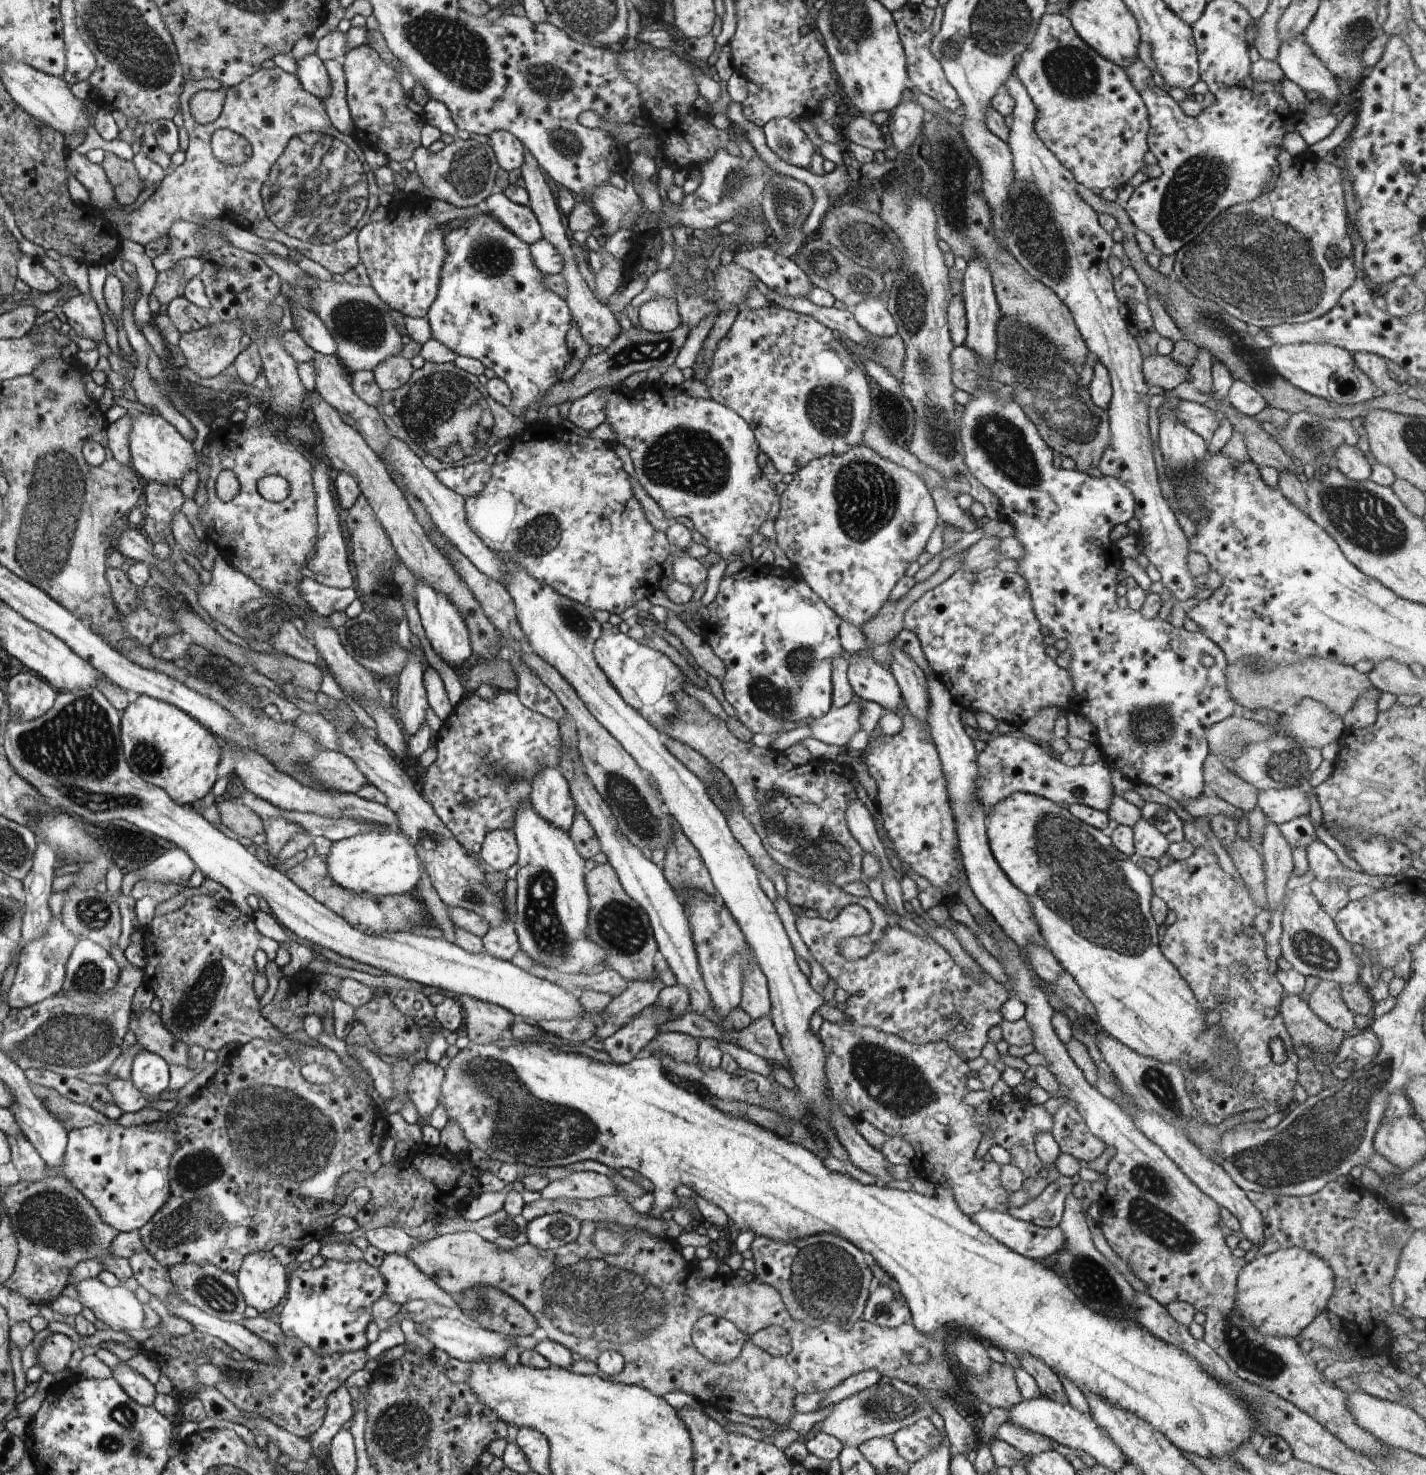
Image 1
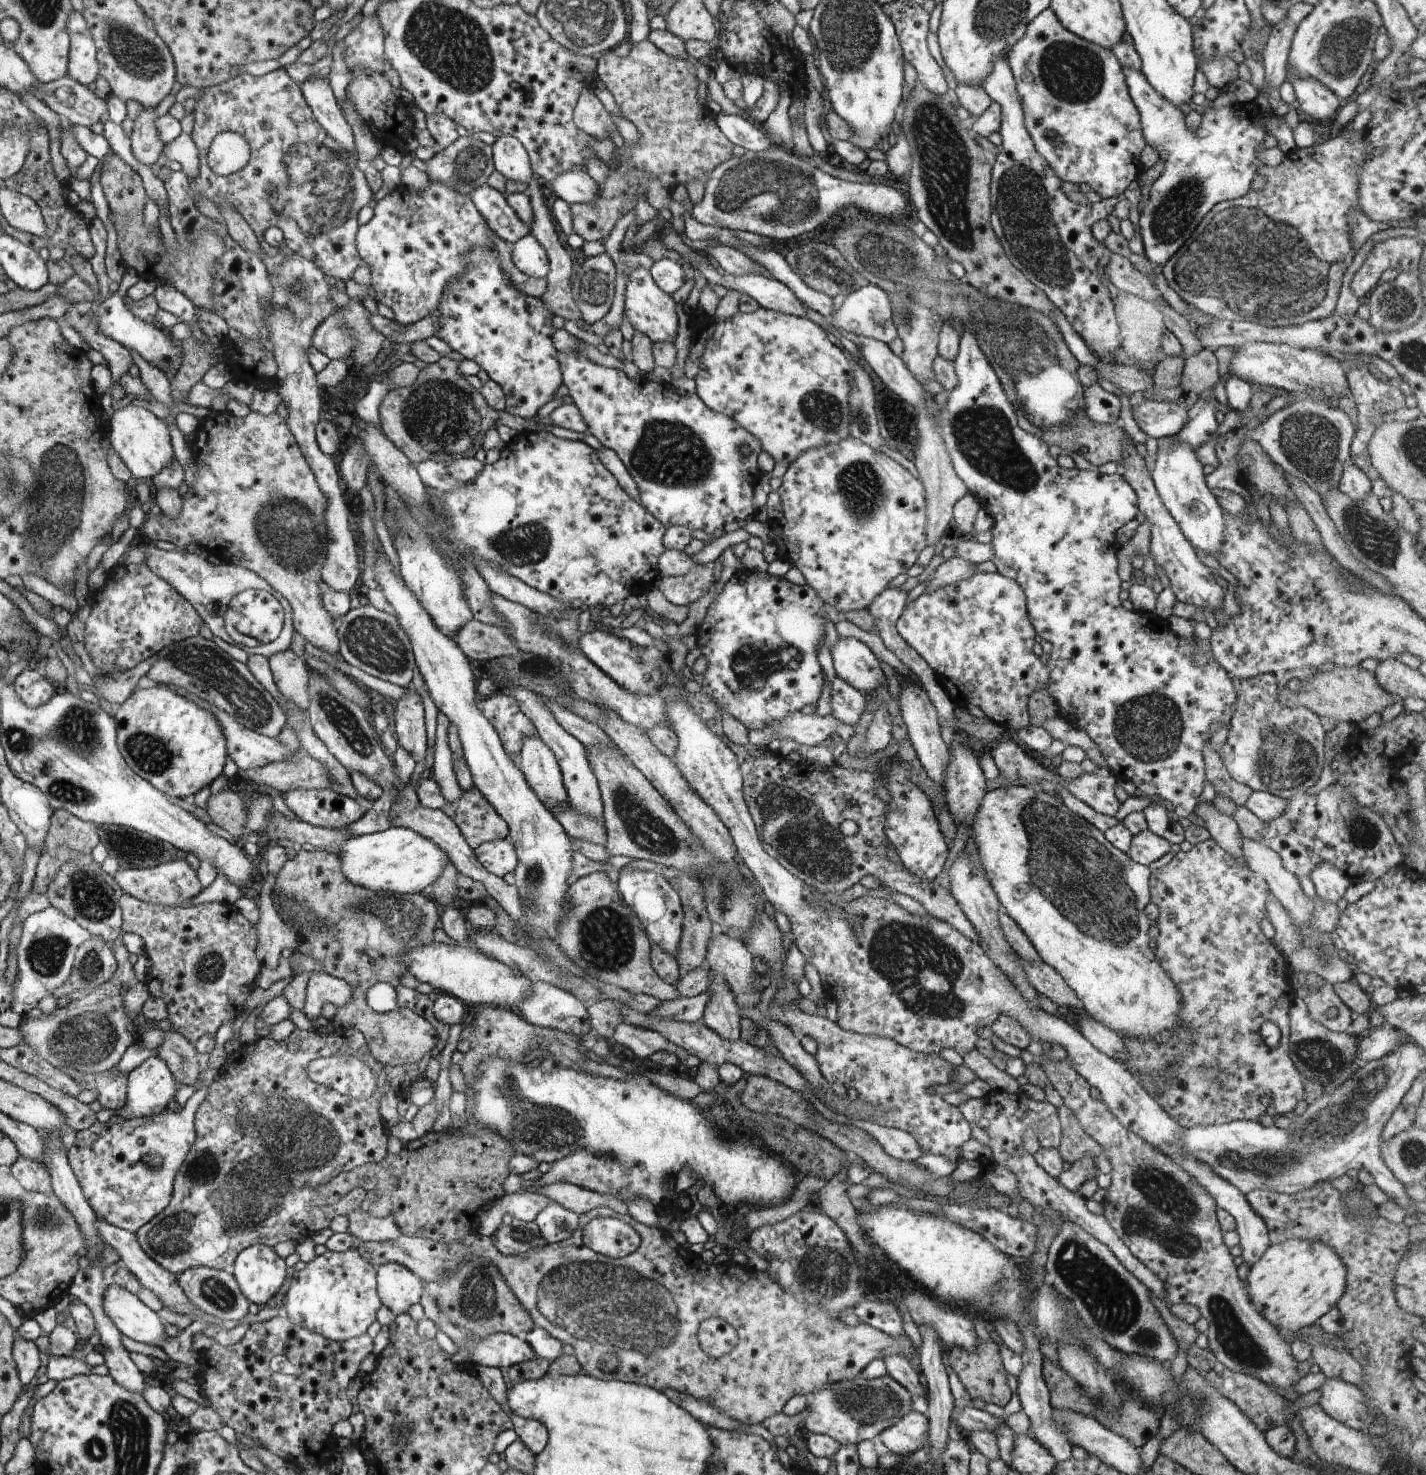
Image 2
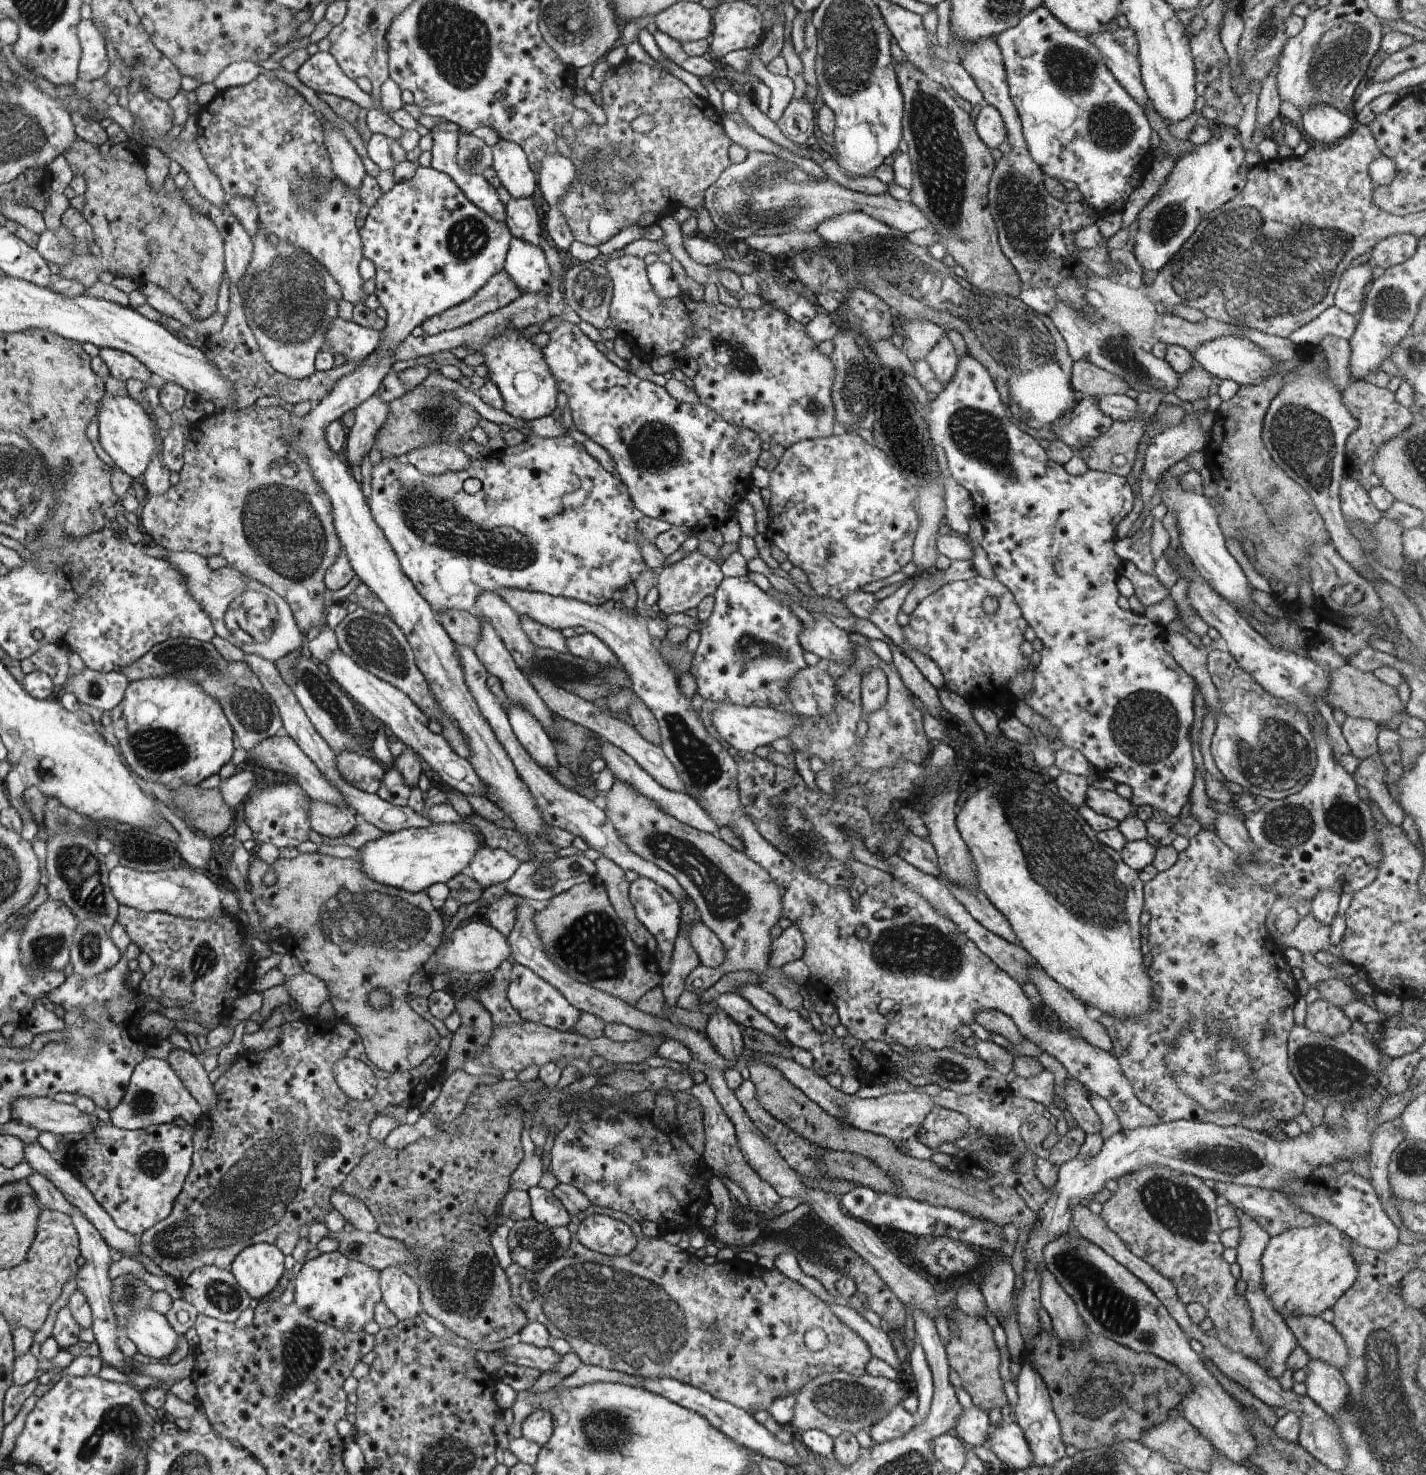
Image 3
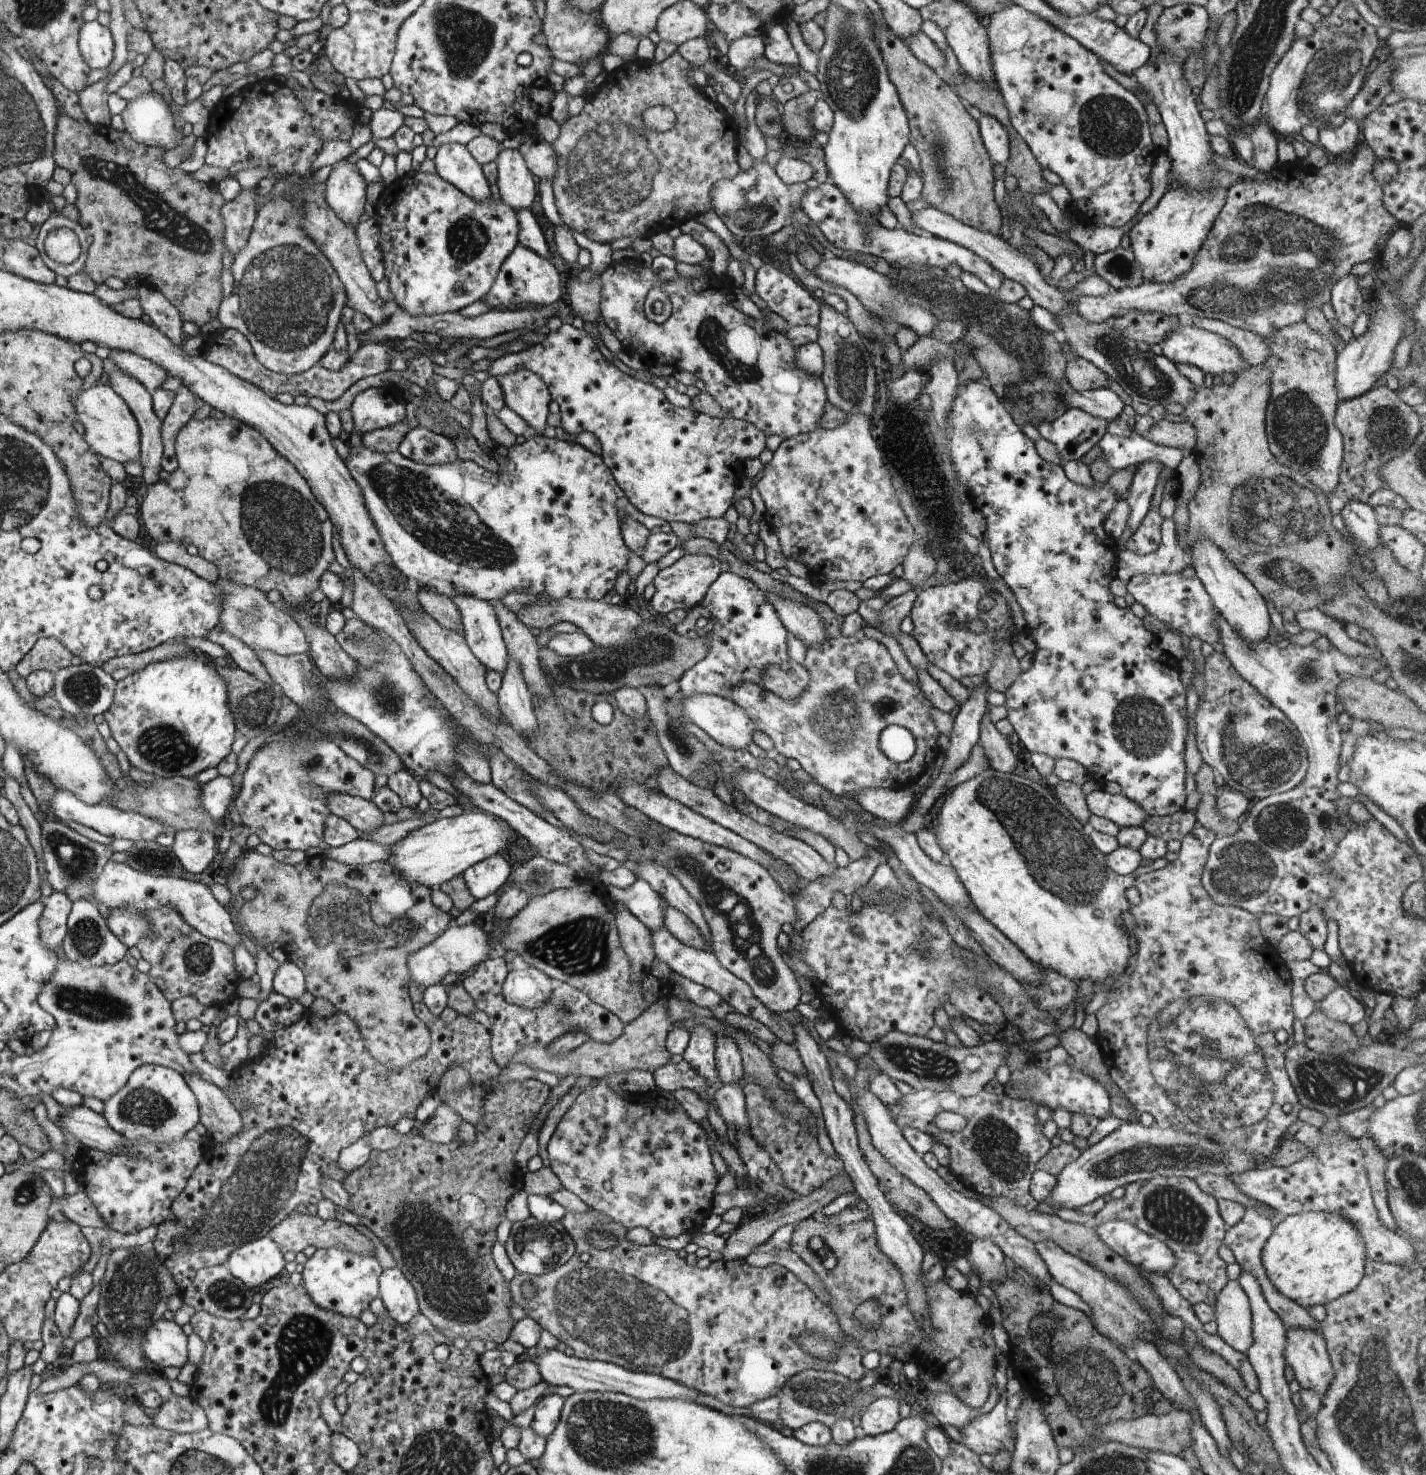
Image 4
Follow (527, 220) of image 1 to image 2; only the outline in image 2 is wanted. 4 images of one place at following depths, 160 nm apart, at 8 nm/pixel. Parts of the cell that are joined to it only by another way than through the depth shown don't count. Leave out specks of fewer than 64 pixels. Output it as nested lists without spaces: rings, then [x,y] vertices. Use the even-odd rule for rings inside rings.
[[[482,185],[471,192],[472,202],[478,207],[490,229],[502,240],[514,244],[522,237],[531,234],[531,228],[508,204],[506,196],[490,185]]]

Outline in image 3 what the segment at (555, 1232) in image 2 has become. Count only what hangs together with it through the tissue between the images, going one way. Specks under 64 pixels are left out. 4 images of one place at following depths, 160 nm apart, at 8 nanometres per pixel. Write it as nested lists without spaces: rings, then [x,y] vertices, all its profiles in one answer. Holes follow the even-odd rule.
[[[540,1185],[530,1187],[531,1209],[533,1217],[550,1228],[567,1227],[571,1221],[571,1214],[556,1198],[553,1191],[546,1190]]]

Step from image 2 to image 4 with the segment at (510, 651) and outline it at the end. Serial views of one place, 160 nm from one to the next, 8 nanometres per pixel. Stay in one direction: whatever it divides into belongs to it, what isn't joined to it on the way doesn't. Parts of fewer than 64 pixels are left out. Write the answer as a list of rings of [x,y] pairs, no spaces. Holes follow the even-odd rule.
[[[423,587],[417,591],[417,595],[422,610],[434,618],[436,622],[451,631],[460,628],[459,608],[449,596],[440,594],[434,589],[424,589]]]

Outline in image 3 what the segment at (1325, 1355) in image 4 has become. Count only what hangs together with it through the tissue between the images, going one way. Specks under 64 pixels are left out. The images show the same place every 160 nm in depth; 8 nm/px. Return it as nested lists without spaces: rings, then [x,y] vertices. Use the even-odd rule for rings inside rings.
[[[1310,1358],[1306,1365],[1307,1395],[1331,1417],[1337,1415],[1348,1400],[1348,1385],[1343,1373],[1324,1361]]]

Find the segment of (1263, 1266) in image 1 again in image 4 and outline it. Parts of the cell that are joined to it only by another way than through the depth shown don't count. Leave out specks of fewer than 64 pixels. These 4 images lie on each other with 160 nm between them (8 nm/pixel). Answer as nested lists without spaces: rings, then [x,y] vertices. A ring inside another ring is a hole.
[[[1310,1211],[1278,1220],[1261,1257],[1276,1290],[1308,1308],[1326,1306],[1352,1292],[1364,1276],[1367,1254],[1359,1230],[1348,1219],[1334,1213]]]

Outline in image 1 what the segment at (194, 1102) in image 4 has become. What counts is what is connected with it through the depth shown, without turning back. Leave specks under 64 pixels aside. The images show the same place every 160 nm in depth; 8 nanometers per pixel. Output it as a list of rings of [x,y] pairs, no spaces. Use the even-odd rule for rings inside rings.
[[[142,1049],[135,1054],[130,1080],[146,1096],[156,1096],[168,1089],[170,1071],[167,1059],[159,1054]]]

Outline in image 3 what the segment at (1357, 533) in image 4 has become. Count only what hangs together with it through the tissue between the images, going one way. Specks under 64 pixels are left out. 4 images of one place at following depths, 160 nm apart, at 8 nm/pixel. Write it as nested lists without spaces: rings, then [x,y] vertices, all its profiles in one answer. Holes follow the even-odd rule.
[[[1348,474],[1342,479],[1339,495],[1341,509],[1348,524],[1362,521],[1374,525],[1383,517],[1382,512],[1372,503],[1368,491]]]

